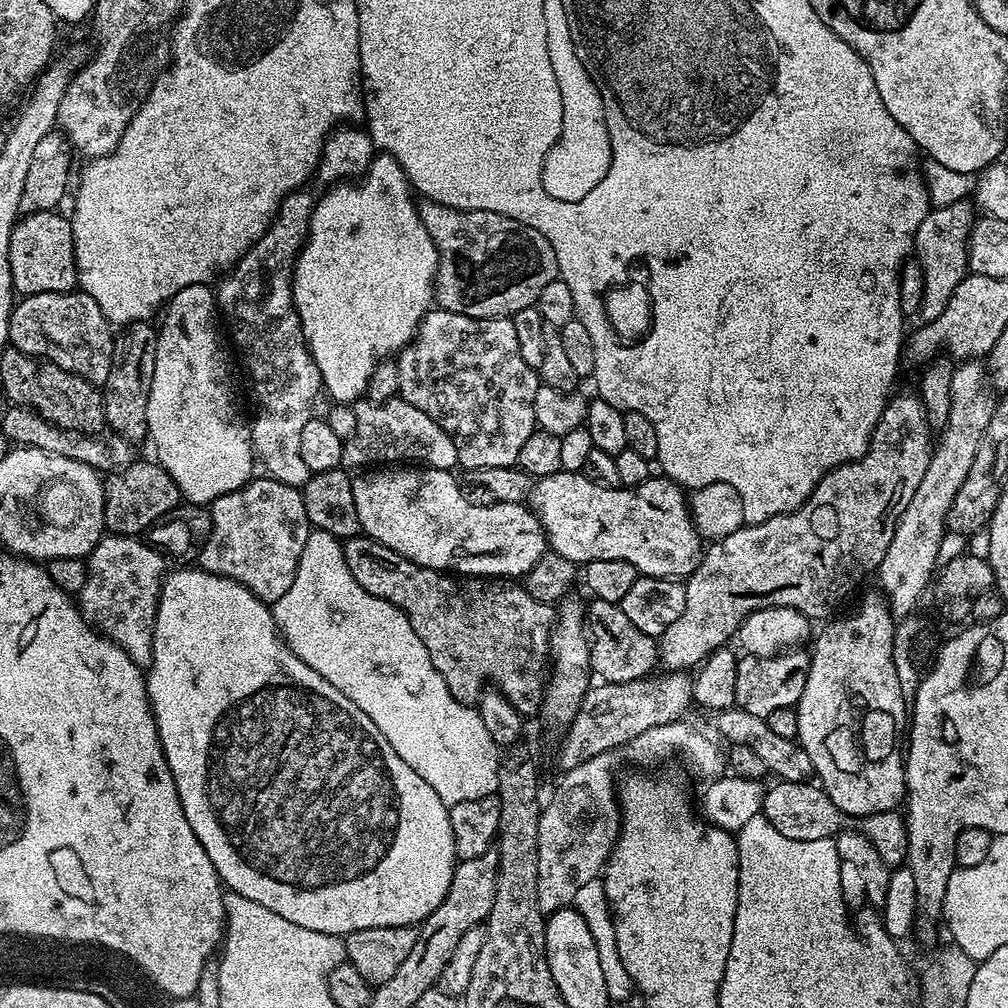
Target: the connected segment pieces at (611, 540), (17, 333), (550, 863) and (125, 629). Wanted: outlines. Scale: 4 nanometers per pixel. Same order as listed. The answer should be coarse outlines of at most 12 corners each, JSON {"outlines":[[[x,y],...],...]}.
{"outlines":[[[561,470],[533,483],[548,548],[680,580],[702,540],[663,474],[607,488]],[[82,290],[25,296],[8,342],[103,386],[114,328]],[[612,752],[540,810],[538,902],[569,907],[620,837]],[[105,534],[87,557],[84,619],[140,669],[165,557]]]}

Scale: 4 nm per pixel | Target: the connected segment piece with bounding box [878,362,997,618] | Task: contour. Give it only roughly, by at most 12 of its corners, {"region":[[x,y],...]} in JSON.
{"region":[[983,363],[950,382],[950,418],[878,569],[913,615],[997,397]]}

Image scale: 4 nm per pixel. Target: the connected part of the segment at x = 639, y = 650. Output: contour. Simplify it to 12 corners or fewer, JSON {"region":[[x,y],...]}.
{"region":[[619,605],[586,608],[593,673],[603,683],[647,677],[659,643]]}

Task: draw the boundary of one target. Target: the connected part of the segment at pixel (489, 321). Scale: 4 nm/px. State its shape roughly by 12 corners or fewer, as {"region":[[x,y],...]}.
{"region":[[433,307],[395,357],[399,399],[462,469],[513,466],[537,369],[506,316]]}

